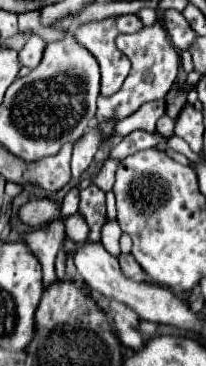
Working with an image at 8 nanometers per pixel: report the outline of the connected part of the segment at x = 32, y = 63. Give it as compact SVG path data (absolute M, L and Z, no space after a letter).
M33 34L27 44L23 46L23 50L19 52L21 58L21 66L29 66L29 68L37 68L41 58L43 58L43 50L45 50L45 42L41 36Z

